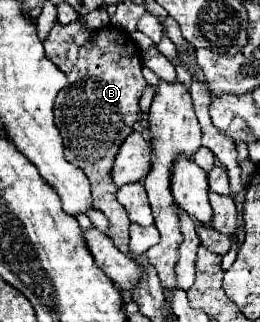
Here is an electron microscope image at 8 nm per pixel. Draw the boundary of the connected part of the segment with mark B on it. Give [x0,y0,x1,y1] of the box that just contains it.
[43,18,145,254]

